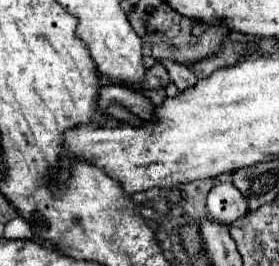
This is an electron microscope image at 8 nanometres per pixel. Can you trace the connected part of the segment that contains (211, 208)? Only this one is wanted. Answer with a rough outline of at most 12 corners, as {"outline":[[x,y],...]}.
{"outline":[[227,180],[207,196],[207,216],[235,222],[247,212],[247,200]]}

